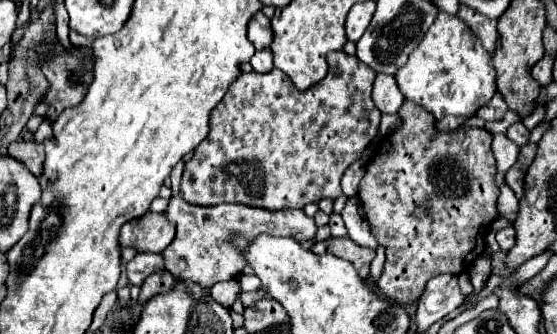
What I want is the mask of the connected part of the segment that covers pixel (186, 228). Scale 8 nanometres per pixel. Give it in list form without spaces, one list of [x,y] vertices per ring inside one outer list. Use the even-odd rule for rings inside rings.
[[[171,195],[169,221],[177,225],[177,235],[161,257],[165,259],[165,271],[177,279],[191,279],[201,287],[211,287],[217,281],[235,279],[245,263],[245,247],[259,235],[269,233],[277,237],[293,237],[303,243],[315,237],[315,221],[303,213],[303,209],[285,209],[285,211],[265,211],[259,207],[247,207],[241,203],[223,203],[213,207],[199,207],[183,201],[179,195]]]

